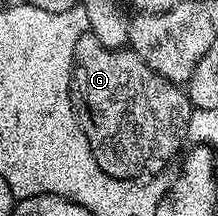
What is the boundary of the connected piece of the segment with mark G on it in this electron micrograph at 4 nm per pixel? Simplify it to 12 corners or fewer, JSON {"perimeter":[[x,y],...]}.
{"perimeter":[[77,42],[71,94],[97,166],[160,175],[191,99],[129,47]]}

